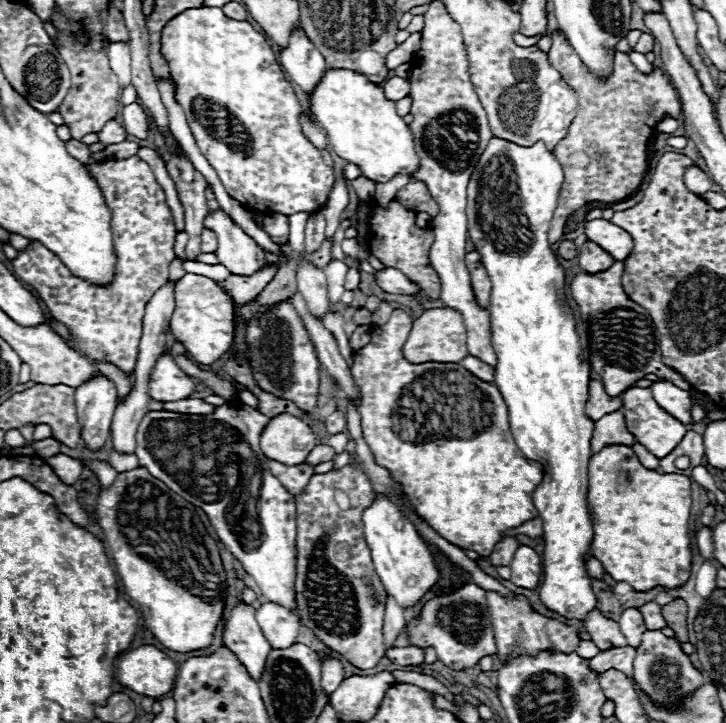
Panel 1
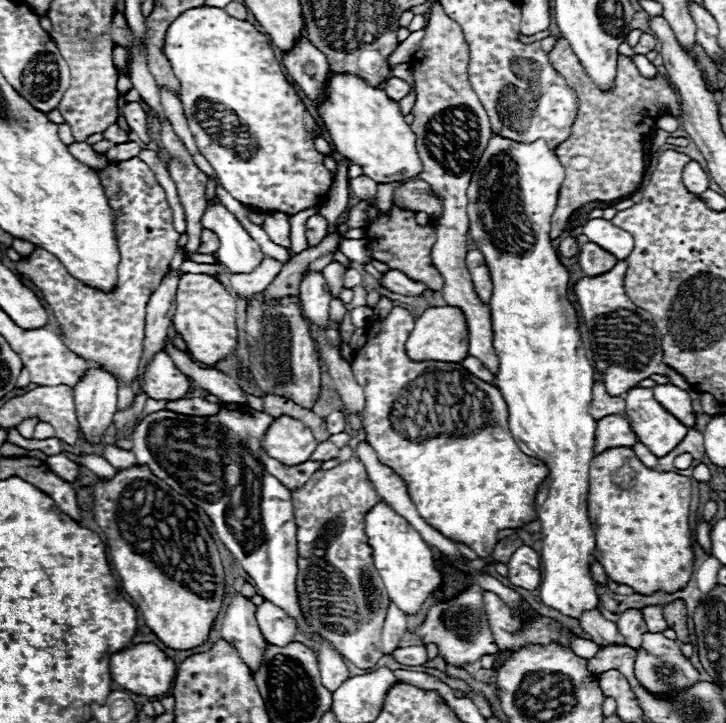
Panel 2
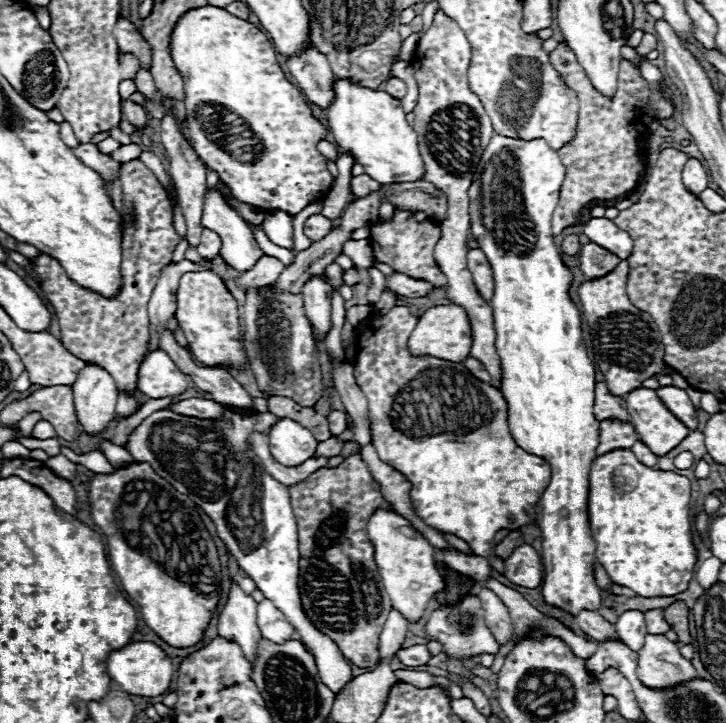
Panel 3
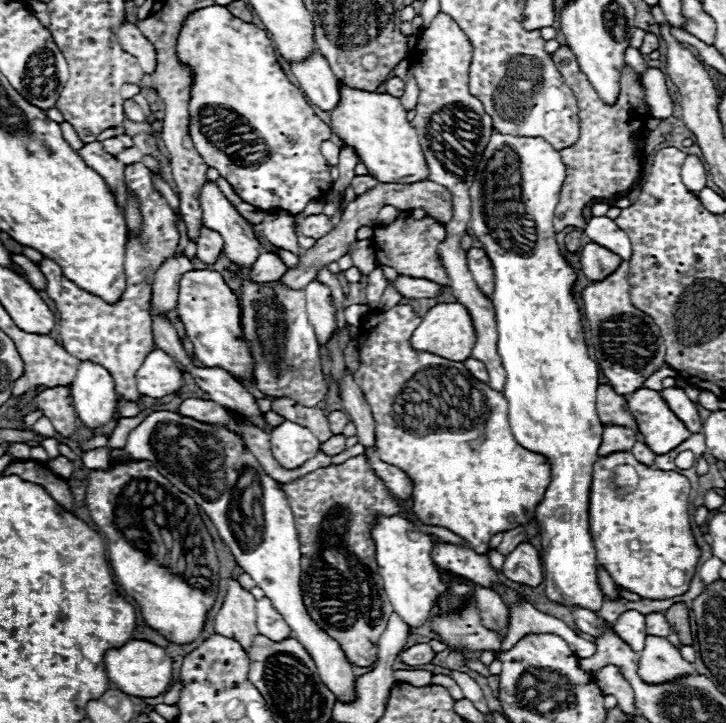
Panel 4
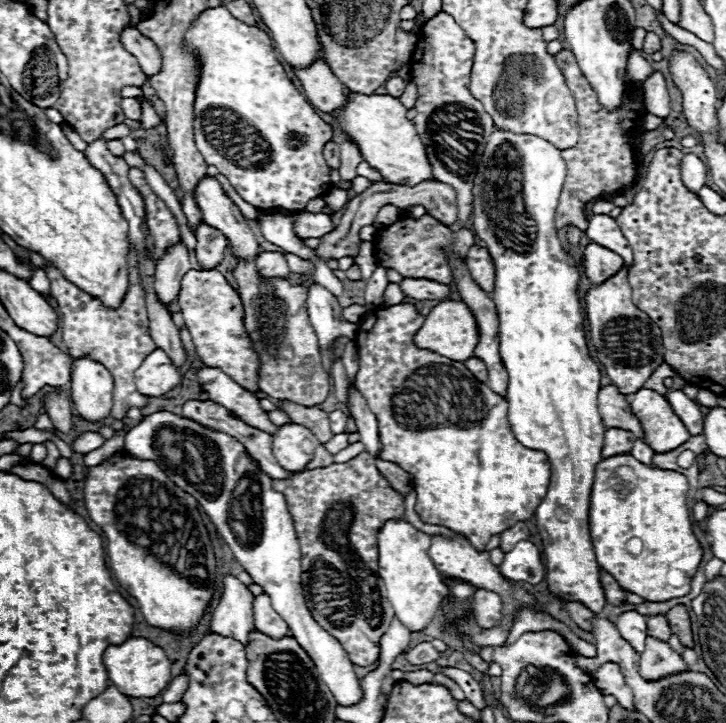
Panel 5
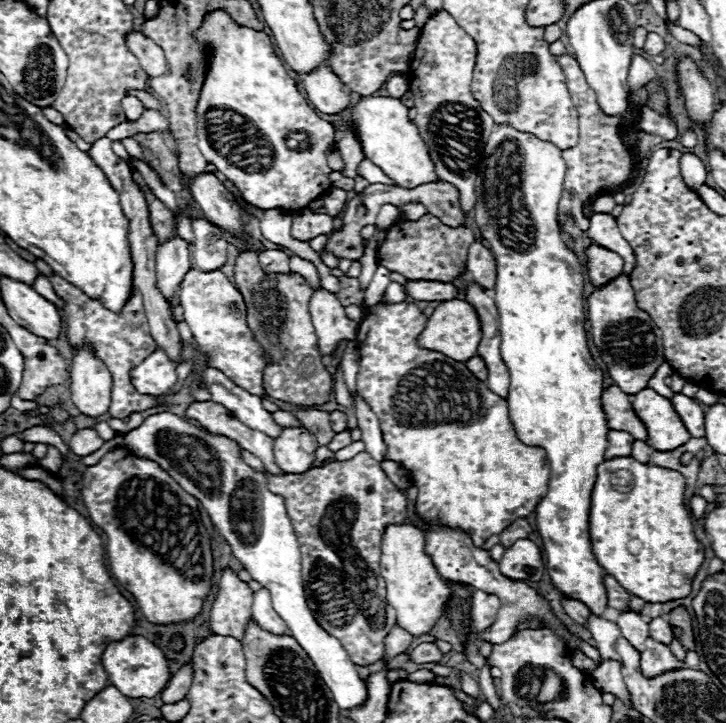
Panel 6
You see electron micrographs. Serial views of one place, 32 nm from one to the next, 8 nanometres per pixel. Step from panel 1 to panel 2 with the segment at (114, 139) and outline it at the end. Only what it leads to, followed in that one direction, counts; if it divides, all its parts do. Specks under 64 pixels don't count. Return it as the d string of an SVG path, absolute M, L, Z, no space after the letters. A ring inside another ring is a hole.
M112 124L108 130L104 130L104 132L102 132L102 136L104 136L104 140L110 140L110 142L114 142L114 144L129 141L128 134L126 134L118 124Z

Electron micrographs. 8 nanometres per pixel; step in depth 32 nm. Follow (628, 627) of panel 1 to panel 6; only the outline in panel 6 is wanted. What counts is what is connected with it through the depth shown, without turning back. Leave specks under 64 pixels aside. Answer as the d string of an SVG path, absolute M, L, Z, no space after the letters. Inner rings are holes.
M622 612L616 620L616 626L620 628L622 636L638 650L644 650L644 640L648 638L648 622L644 616L636 614L636 612Z

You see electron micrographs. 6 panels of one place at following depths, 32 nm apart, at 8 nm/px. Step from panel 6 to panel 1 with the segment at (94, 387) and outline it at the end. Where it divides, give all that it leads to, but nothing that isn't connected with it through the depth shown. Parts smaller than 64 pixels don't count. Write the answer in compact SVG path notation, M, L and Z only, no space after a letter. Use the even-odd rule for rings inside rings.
M100 376L76 388L76 410L82 426L82 440L90 450L104 450L110 436L114 408L116 388L108 378Z

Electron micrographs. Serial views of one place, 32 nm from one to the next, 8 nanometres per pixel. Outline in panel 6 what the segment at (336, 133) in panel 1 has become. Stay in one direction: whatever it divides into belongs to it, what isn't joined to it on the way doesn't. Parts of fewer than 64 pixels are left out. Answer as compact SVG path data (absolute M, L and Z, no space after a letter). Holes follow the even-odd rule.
M362 96L346 108L350 128L362 144L364 158L378 166L390 180L404 188L416 188L426 182L438 182L428 148L420 138L416 124L408 118L408 108L390 96Z

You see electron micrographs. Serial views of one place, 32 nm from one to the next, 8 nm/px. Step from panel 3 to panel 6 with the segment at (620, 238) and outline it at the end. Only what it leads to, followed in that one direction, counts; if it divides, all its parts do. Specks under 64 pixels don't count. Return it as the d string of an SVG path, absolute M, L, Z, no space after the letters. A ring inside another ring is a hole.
M592 214L590 216L590 226L586 230L586 236L590 240L594 240L594 244L604 246L604 248L616 252L618 256L622 256L624 272L626 274L632 272L632 268L636 266L634 250L630 248L630 244L620 234L620 228L618 228L614 216L610 216L610 214Z

